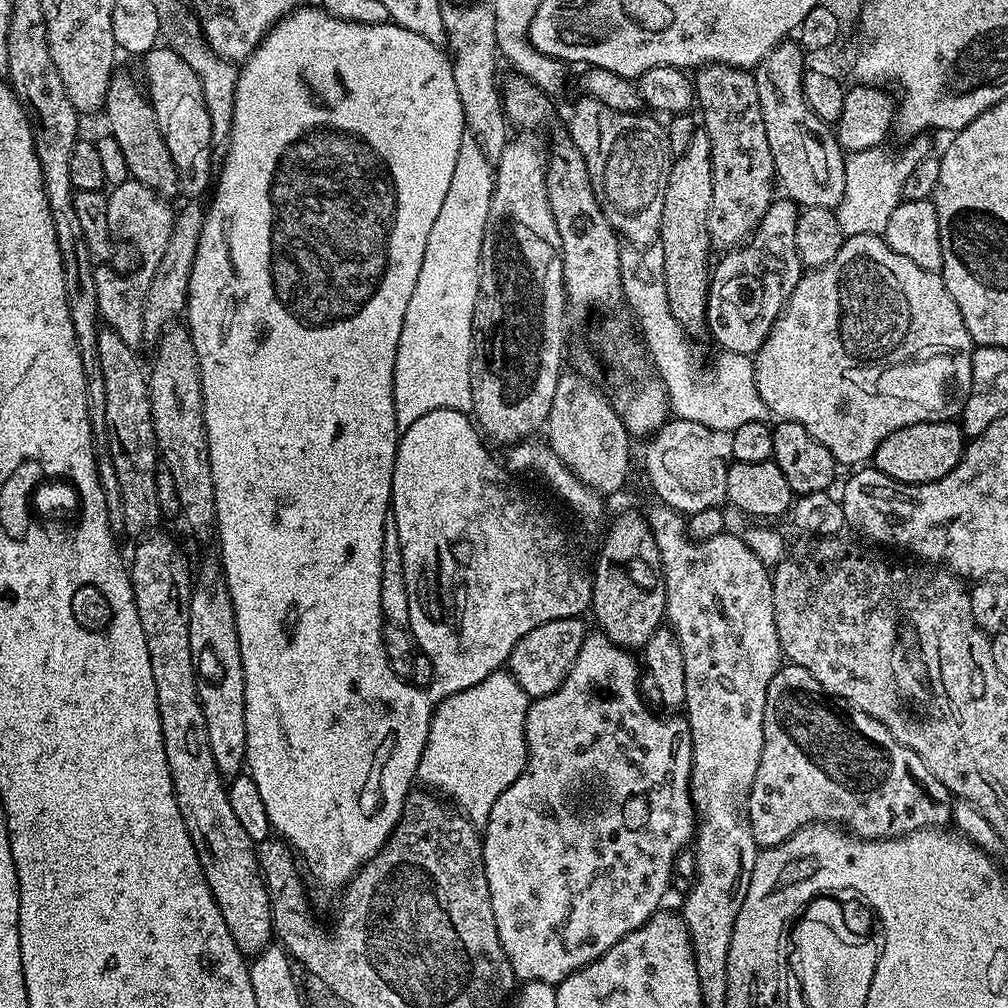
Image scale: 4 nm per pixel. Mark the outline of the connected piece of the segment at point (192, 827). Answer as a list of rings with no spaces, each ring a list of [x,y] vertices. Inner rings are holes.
[[[160,530],[145,535],[137,544],[140,545],[137,546],[132,560],[130,556],[132,589],[138,606],[138,618],[146,634],[150,670],[154,674],[154,690],[158,698],[162,742],[166,750],[168,769],[172,775],[178,810],[194,842],[194,850],[206,874],[206,882],[210,886],[214,902],[218,910],[222,910],[222,918],[226,918],[226,930],[230,930],[230,938],[234,938],[238,950],[244,953],[245,957],[252,958],[274,940],[272,895],[268,893],[268,887],[264,884],[257,841],[252,840],[250,834],[246,834],[246,830],[242,830],[242,822],[238,822],[234,809],[230,807],[225,777],[220,775],[214,762],[214,753],[210,751],[210,730],[206,726],[206,714],[202,714],[202,702],[198,698],[196,685],[196,664],[192,661],[190,650],[190,598],[194,587],[194,568],[193,565],[192,568],[188,565],[183,550],[170,537],[163,536]]]

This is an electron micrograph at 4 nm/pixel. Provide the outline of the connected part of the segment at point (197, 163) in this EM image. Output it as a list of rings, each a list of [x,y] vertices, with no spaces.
[[[160,44],[152,48],[143,55],[144,68],[146,70],[146,90],[149,99],[152,101],[155,110],[155,117],[158,118],[158,126],[162,131],[162,136],[166,141],[170,158],[174,161],[177,174],[179,174],[179,191],[186,194],[188,198],[198,198],[202,192],[211,185],[212,178],[209,178],[211,172],[213,175],[214,164],[212,168],[212,147],[214,141],[212,131],[210,130],[210,116],[206,111],[205,100],[202,98],[201,80],[195,74],[192,67],[180,54],[167,44]]]

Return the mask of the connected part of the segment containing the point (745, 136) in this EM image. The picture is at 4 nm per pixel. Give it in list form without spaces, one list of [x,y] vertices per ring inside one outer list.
[[[706,64],[703,65],[695,73],[694,76],[694,100],[695,103],[698,105],[700,104],[700,112],[704,115],[704,124],[702,124],[703,131],[707,132],[708,137],[710,138],[710,146],[712,147],[712,205],[710,206],[710,214],[708,215],[708,233],[710,234],[710,238],[712,239],[712,248],[718,250],[731,250],[747,241],[748,237],[751,236],[752,231],[756,229],[758,226],[758,222],[762,222],[762,214],[766,214],[766,210],[770,205],[772,205],[774,199],[774,193],[772,193],[772,184],[774,188],[774,181],[776,180],[776,167],[774,166],[774,162],[772,161],[772,155],[770,154],[770,142],[766,142],[766,126],[762,122],[762,106],[758,102],[758,86],[756,85],[756,77],[753,75],[751,71],[745,70],[743,68],[732,68],[728,64]]]

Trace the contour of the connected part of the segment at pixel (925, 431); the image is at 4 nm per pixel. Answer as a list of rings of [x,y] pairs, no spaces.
[[[951,419],[922,422],[894,430],[878,446],[871,463],[890,478],[903,484],[929,484],[954,470],[966,447],[966,437],[959,425]]]

